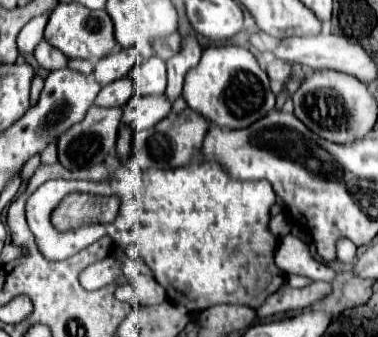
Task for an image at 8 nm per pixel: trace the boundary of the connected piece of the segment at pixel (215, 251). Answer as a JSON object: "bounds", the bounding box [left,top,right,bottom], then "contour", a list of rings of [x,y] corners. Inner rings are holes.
{"bounds":[26,153,286,313],"contour":[[[110,153],[106,165],[108,177],[98,183],[54,179],[40,185],[26,199],[26,219],[44,257],[52,261],[68,259],[104,235],[120,247],[140,245],[142,259],[154,273],[154,279],[166,289],[166,299],[190,307],[190,313],[200,313],[220,303],[260,309],[286,283],[286,273],[274,263],[278,239],[268,229],[274,191],[266,179],[230,179],[214,161],[166,171],[142,171]],[[72,191],[116,195],[120,199],[118,217],[110,225],[86,225],[76,231],[58,233],[50,223],[50,215]]]}

